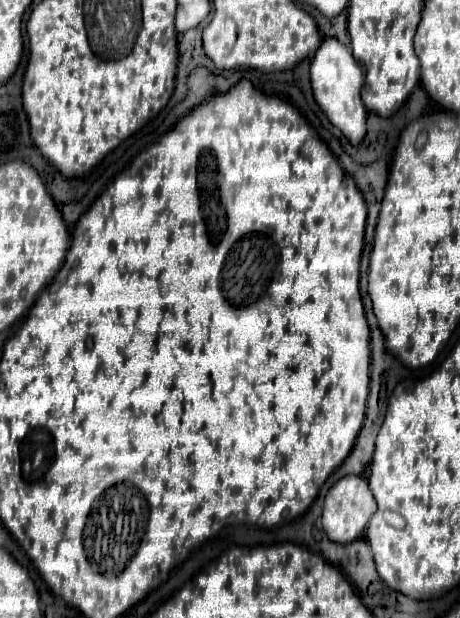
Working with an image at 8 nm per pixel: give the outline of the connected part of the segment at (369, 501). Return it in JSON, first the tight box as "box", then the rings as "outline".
{"box":[322,477,376,543],"outline":[[[342,477],[334,487],[328,491],[324,499],[324,513],[322,513],[322,527],[326,535],[336,543],[350,543],[364,535],[364,529],[370,517],[376,511],[376,499],[370,491],[366,477]]]}

